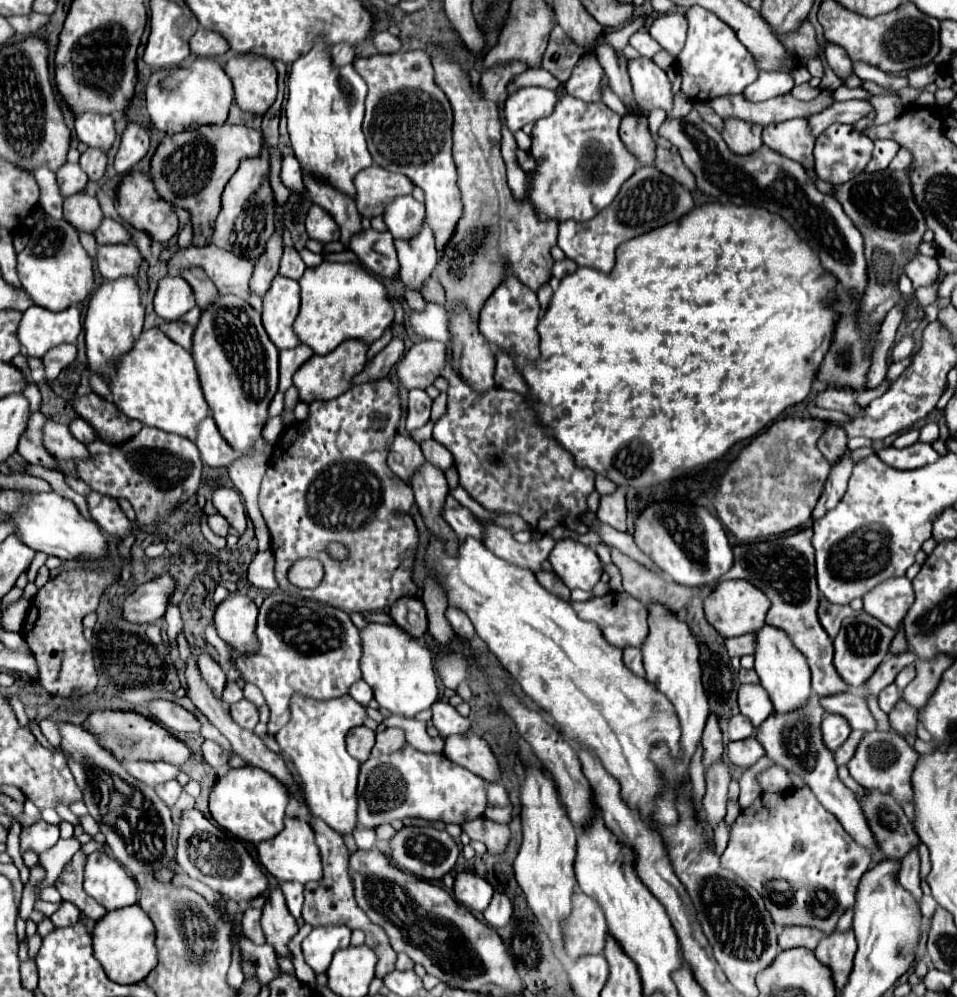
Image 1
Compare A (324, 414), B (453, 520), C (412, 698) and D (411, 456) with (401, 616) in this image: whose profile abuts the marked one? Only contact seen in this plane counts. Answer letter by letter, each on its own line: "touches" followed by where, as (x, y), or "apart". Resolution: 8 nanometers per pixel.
A: touches (398, 598)
B: apart
C: touches (407, 632)
D: apart

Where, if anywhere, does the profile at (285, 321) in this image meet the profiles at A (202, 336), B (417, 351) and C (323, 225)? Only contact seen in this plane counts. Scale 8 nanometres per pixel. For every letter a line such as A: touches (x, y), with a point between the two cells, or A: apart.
A: touches (267, 333)
B: apart
C: apart

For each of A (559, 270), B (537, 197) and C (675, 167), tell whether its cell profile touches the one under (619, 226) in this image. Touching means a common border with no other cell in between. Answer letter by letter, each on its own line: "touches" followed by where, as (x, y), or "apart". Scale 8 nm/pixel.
A: touches (574, 261)
B: touches (606, 206)
C: touches (672, 178)

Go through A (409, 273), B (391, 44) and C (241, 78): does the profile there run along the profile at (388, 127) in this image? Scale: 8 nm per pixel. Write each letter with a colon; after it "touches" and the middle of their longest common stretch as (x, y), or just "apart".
A: touches (433, 238)
B: touches (392, 52)
C: apart

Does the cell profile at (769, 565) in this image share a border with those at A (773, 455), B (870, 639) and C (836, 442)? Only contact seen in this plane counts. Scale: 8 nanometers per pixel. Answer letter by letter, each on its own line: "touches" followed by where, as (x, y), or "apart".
A: touches (774, 536)
B: touches (835, 669)
C: apart

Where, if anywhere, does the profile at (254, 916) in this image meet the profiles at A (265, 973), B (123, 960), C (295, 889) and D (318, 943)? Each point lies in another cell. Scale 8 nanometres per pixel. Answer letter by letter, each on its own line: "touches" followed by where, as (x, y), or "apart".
A: touches (251, 940)
B: apart
C: apart
D: apart

